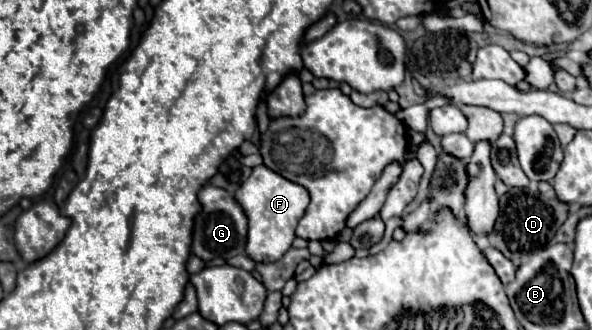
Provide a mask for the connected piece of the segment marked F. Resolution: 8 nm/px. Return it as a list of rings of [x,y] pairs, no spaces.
[[[261,164],[255,166],[247,182],[239,186],[239,190],[235,192],[235,200],[247,216],[247,256],[253,262],[277,262],[295,240],[295,226],[305,214],[309,202],[307,190]]]

